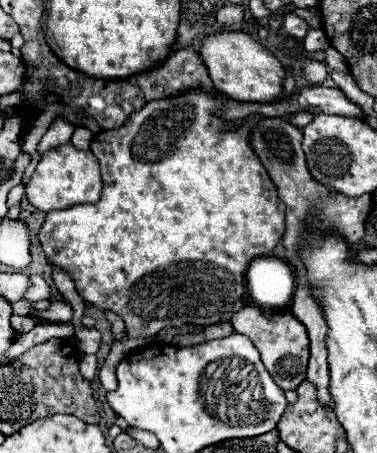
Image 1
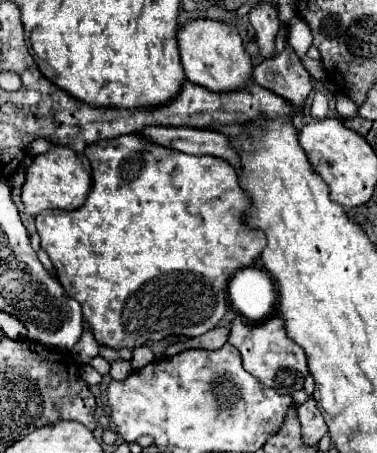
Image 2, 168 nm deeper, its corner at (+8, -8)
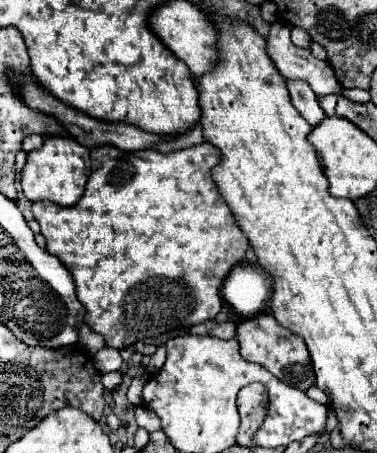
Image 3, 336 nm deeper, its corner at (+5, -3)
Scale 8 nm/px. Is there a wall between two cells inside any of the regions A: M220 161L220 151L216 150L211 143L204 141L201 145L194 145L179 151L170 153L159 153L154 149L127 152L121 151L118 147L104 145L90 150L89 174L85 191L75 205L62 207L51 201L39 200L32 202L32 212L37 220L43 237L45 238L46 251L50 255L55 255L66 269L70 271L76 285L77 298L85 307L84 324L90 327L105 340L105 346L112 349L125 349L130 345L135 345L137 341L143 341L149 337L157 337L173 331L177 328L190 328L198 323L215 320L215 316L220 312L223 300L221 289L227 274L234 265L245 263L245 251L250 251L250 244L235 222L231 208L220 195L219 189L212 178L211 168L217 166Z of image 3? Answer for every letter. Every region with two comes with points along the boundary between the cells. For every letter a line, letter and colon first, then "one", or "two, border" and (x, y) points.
A: one

